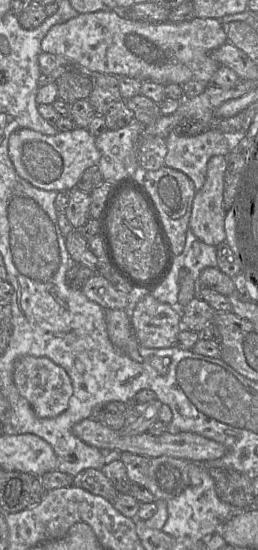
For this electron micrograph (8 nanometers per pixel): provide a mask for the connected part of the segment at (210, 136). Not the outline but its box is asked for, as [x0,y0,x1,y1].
[164,130,229,191]

